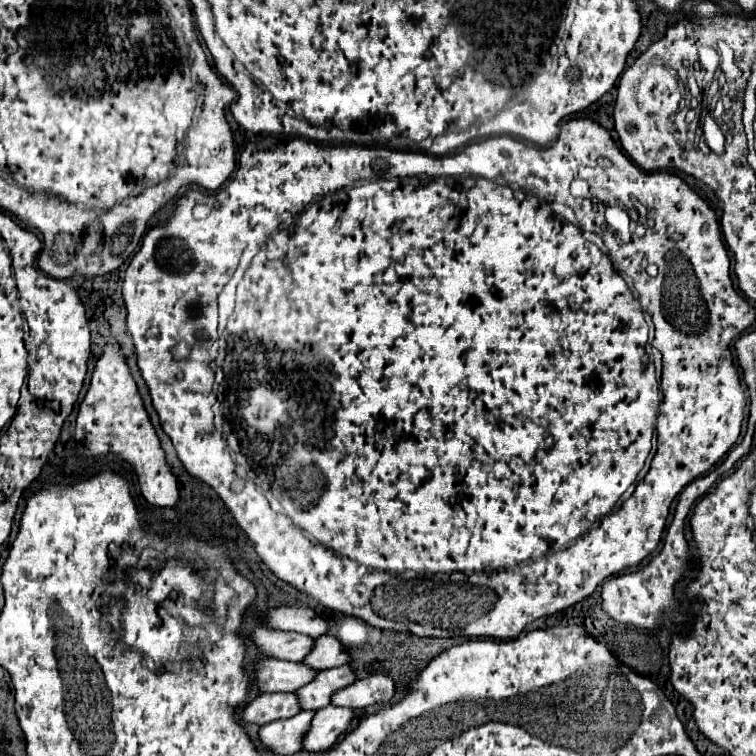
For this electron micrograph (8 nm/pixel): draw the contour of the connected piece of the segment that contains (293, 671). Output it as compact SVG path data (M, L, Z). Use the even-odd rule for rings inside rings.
M272 658L258 660L254 668L260 692L294 692L318 674L302 662L286 662Z

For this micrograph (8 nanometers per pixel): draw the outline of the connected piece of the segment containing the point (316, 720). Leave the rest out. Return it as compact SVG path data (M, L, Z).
M336 706L320 708L314 714L310 730L302 740L302 748L308 752L326 752L328 748L334 746L338 736L346 732L350 720L352 720L350 708L336 708Z

